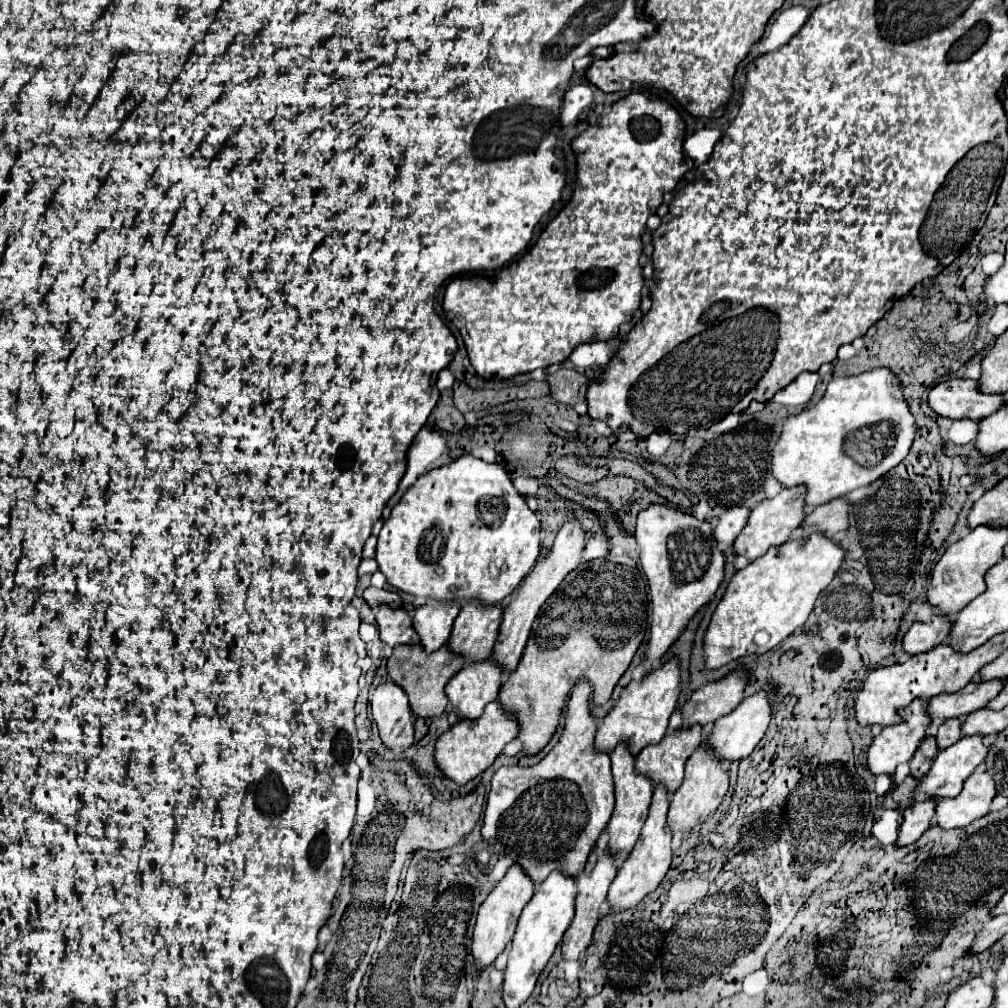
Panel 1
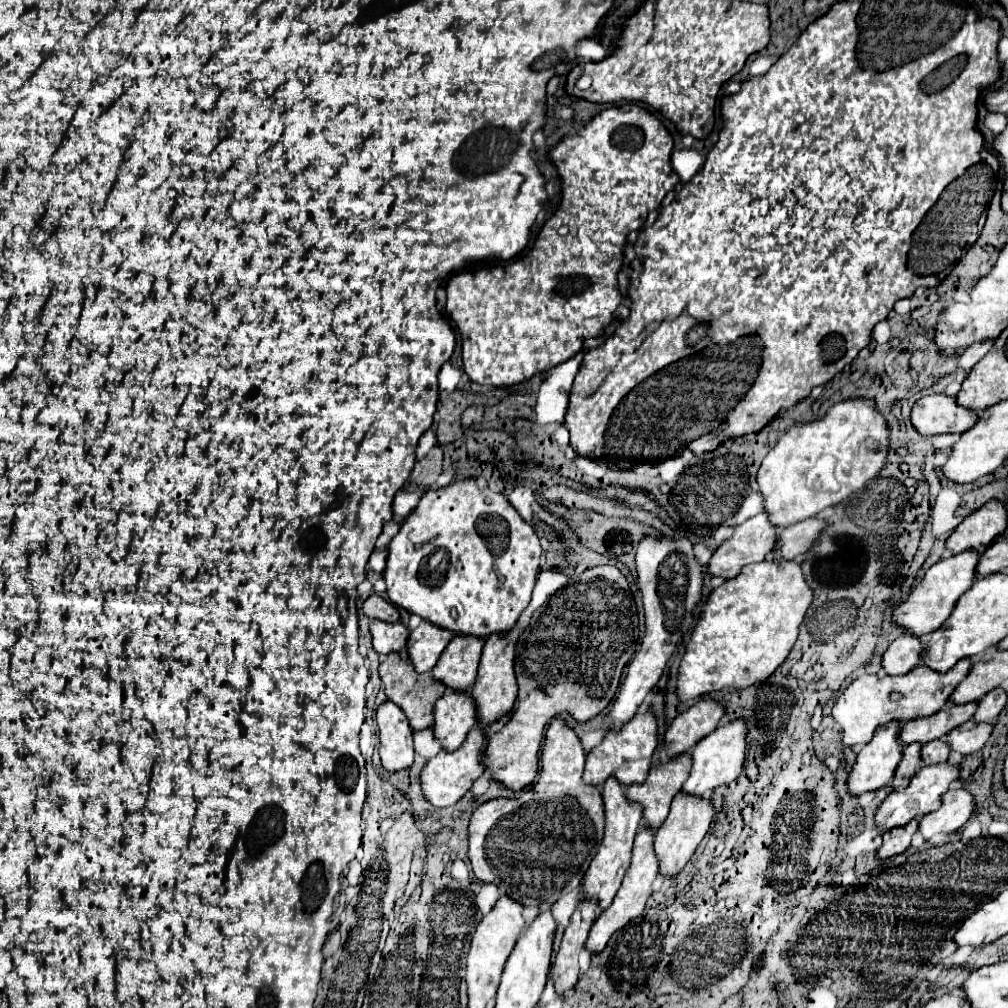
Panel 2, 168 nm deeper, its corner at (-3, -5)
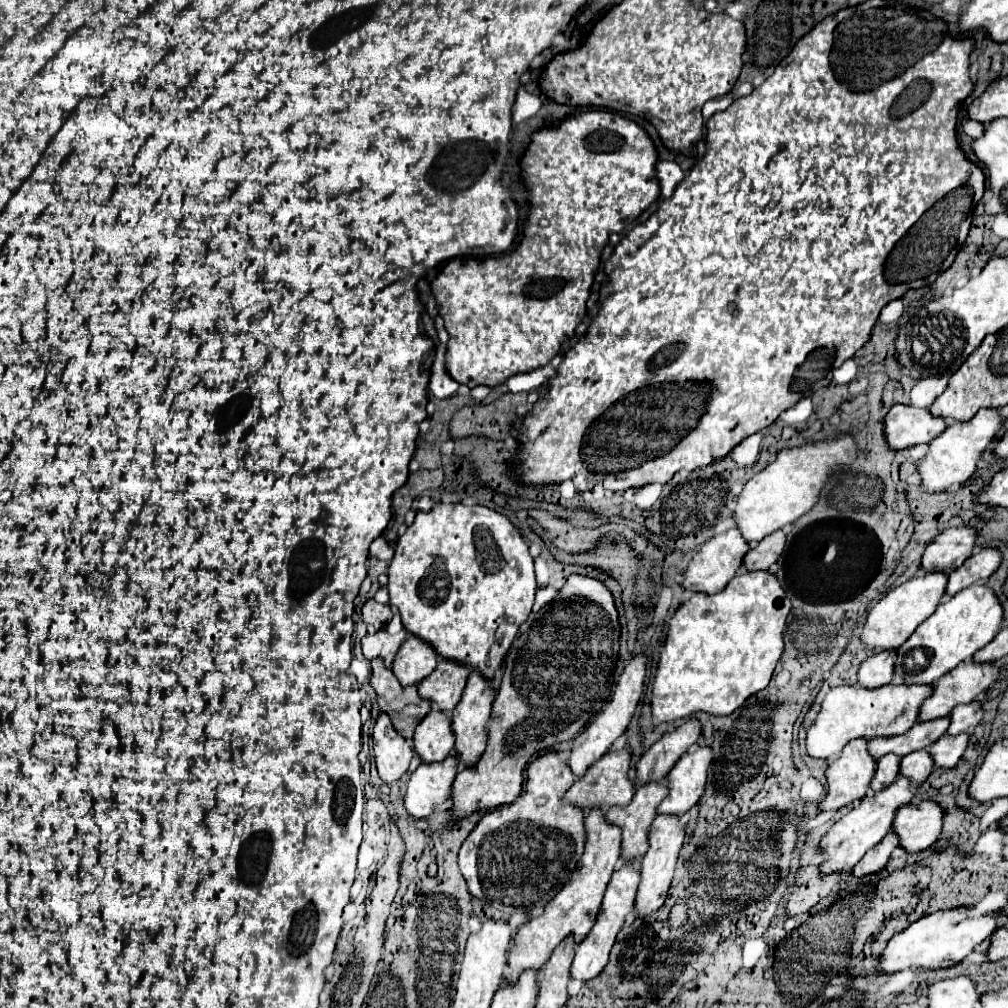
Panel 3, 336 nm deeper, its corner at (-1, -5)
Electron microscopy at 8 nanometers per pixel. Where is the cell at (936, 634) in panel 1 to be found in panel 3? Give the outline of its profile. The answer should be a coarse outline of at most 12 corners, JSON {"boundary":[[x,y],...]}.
{"boundary":[[874,652],[858,668],[858,686],[880,688],[892,682],[894,654]]}

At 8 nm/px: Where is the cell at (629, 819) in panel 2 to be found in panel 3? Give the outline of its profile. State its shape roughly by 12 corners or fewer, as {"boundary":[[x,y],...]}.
{"boundary":[[586,816],[586,846],[562,890],[512,936],[508,972],[540,970],[594,926],[618,864],[614,826]]}

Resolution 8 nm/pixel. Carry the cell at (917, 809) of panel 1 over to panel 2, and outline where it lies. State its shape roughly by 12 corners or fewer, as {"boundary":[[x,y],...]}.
{"boundary":[[918,820],[886,832],[878,858],[902,854],[910,846]]}

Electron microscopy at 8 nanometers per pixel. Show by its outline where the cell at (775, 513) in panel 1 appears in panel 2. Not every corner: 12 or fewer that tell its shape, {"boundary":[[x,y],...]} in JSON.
{"boundary":[[766,512],[736,526],[708,562],[712,576],[734,578],[764,562],[778,528]]}

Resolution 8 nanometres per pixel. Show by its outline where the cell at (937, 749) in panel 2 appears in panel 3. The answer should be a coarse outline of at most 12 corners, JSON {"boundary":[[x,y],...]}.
{"boundary":[[918,750],[900,760],[900,774],[920,786],[932,772],[932,758]]}

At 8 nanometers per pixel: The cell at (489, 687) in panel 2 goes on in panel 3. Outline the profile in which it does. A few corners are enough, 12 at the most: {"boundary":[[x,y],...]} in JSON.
{"boundary":[[470,674],[452,712],[454,754],[472,768],[486,746],[492,684]]}

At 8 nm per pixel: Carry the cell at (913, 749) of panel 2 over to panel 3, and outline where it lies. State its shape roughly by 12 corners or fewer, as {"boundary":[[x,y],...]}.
{"boundary":[[886,754],[876,764],[870,788],[878,792],[898,778],[900,758]]}

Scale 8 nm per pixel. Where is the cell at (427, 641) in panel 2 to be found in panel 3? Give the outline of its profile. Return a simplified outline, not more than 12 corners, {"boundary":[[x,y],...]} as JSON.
{"boundary":[[406,638],[392,662],[402,686],[422,682],[438,658],[426,642]]}

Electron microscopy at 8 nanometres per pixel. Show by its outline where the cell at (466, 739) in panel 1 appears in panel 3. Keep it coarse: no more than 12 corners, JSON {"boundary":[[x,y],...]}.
{"boundary":[[458,758],[420,764],[410,776],[404,808],[426,818],[448,800]]}

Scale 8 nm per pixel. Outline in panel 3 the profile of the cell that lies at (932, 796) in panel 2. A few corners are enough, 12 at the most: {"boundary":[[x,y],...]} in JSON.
{"boundary":[[916,786],[864,796],[818,842],[820,876],[850,872],[890,832]]}

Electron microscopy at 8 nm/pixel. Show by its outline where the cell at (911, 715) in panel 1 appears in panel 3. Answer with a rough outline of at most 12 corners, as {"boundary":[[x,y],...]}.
{"boundary":[[864,738],[828,764],[818,810],[840,810],[868,792],[876,760]]}

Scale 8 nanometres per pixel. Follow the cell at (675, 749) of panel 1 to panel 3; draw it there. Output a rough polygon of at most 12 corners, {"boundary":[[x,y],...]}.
{"boundary":[[666,782],[638,786],[604,820],[622,830],[622,862],[640,860]]}

